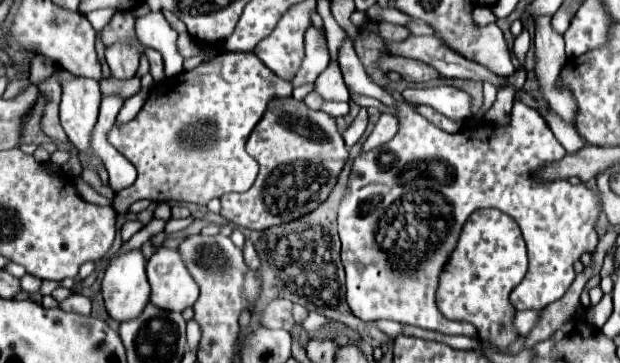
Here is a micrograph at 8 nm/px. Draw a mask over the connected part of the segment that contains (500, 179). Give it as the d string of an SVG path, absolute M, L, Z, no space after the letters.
M349 38L339 52L339 66L349 88L357 88L359 94L373 96L385 106L395 108L399 120L399 132L393 140L377 148L375 154L359 154L355 158L349 176L349 190L339 206L341 262L345 266L347 304L351 312L367 322L395 320L441 334L463 334L477 340L475 326L467 322L447 320L439 312L435 304L435 290L441 268L453 252L465 220L479 208L503 210L519 224L523 232L529 252L529 270L523 282L511 292L513 306L517 310L541 310L549 302L559 300L575 280L573 264L581 258L581 254L597 248L595 226L601 206L595 192L585 184L573 186L565 178L543 182L533 176L545 164L557 162L565 156L565 148L557 144L541 114L515 100L507 126L495 126L483 120L483 124L469 124L457 134L447 134L425 116L421 116L413 104L395 100L389 92L379 88L365 72Z

